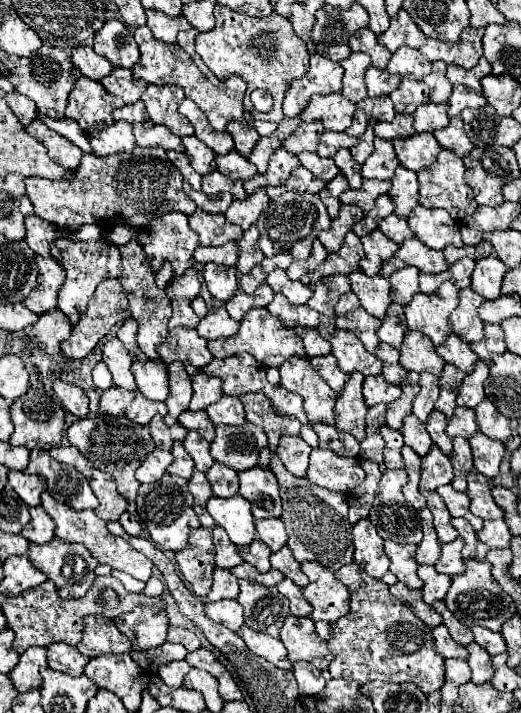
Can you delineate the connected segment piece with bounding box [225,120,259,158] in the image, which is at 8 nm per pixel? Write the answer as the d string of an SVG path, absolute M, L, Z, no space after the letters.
M235 120L235 122L229 122L225 130L233 136L235 150L237 150L241 156L247 158L247 156L251 154L253 146L255 146L257 138L259 138L257 130L255 130L251 124L247 124L247 122L237 122L237 120Z

